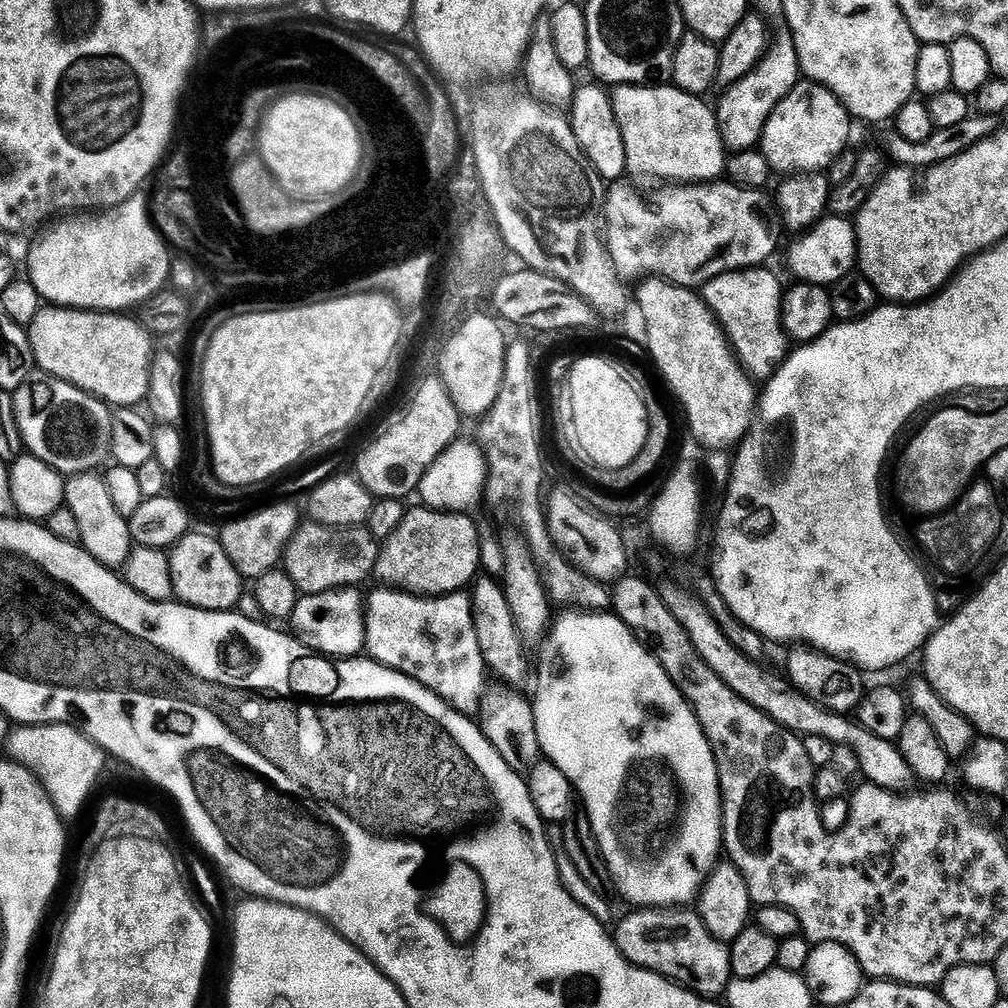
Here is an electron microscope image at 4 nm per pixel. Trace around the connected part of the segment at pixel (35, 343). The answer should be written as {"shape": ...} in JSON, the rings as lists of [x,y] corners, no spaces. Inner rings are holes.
{"shape":[[[41,307],[28,328],[36,368],[57,376],[97,396],[117,409],[135,409],[150,392],[150,359],[153,357],[149,333],[128,314],[99,310]]]}

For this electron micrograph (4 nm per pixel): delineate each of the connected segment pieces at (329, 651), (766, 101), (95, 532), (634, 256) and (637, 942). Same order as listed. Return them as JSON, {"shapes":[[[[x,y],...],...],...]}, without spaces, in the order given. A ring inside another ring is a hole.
{"shapes":[[[[359,587],[355,588],[336,588],[333,592],[323,592],[322,594],[304,594],[301,595],[300,601],[296,603],[294,606],[294,614],[292,615],[292,619],[290,621],[291,631],[294,633],[297,640],[300,643],[305,644],[307,648],[312,649],[313,652],[318,652],[322,656],[327,656],[329,658],[356,658],[361,655],[365,651],[366,645],[364,642],[364,621],[366,619],[366,600],[362,595],[360,597],[361,589]]],[[[757,64],[756,69],[746,78],[742,78],[736,84],[729,84],[723,89],[724,97],[720,105],[715,105],[716,123],[720,128],[720,139],[723,140],[725,149],[732,152],[747,152],[755,149],[763,137],[763,128],[770,118],[772,111],[787,96],[792,96],[797,84],[801,83],[802,73],[800,64]]],[[[95,473],[69,477],[65,483],[65,503],[78,518],[81,547],[107,568],[118,570],[125,567],[134,547],[129,532],[129,521],[115,509],[103,477]]],[[[627,180],[615,181],[605,193],[605,217],[610,217],[608,249],[617,277],[626,280],[667,280],[680,288],[701,289],[723,273],[761,267],[774,252],[776,240],[764,218],[766,195],[759,189],[740,188],[728,180],[662,184],[651,192],[648,203]]],[[[632,910],[616,932],[614,928],[614,939],[625,960],[635,968],[657,972],[701,998],[723,997],[733,979],[729,945],[710,934],[699,911]]]]}

